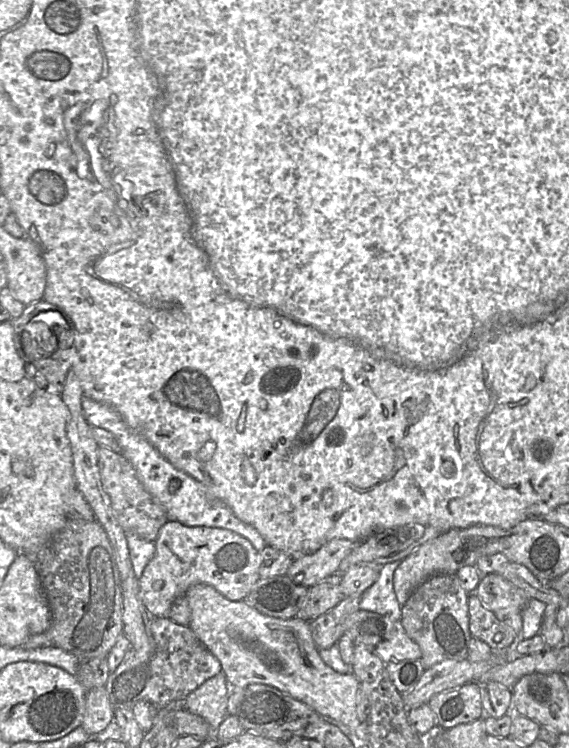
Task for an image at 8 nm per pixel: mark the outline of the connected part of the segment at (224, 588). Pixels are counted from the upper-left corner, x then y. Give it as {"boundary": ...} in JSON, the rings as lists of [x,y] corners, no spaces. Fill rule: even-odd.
{"boundary":[[[167,521],[154,543],[155,554],[138,579],[142,601],[153,617],[168,618],[173,601],[184,596],[192,585],[207,584],[231,601],[242,601],[260,578],[259,551],[228,529]]]}

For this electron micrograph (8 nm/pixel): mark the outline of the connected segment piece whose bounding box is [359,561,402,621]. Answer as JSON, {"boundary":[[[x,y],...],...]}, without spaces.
{"boundary":[[[401,561],[386,564],[380,568],[377,581],[360,597],[361,610],[389,617],[393,621],[401,620],[402,606],[394,592],[394,572]]]}

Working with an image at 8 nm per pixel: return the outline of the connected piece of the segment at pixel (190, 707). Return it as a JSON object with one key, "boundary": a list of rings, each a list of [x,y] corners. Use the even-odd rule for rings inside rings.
{"boundary":[[[221,671],[185,698],[184,709],[204,718],[213,730],[217,730],[228,715],[229,690],[230,683]]]}

